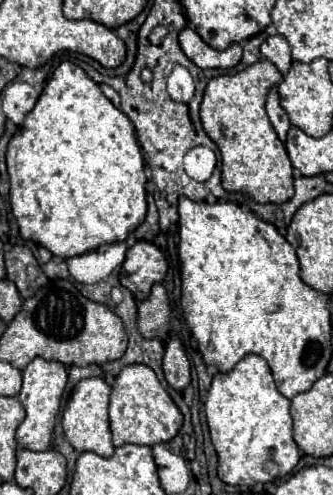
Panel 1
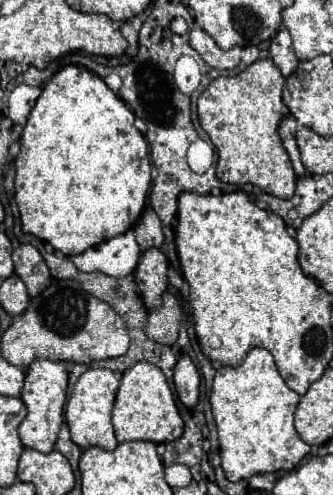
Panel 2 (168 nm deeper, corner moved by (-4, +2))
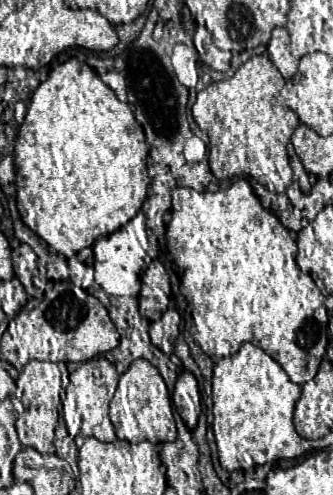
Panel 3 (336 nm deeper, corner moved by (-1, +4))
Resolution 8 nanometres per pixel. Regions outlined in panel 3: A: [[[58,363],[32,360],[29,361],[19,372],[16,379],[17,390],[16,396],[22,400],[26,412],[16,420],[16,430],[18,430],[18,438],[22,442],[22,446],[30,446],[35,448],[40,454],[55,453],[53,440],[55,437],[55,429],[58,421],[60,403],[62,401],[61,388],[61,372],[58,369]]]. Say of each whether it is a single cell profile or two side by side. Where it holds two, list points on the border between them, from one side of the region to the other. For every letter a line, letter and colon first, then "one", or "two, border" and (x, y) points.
A: one

